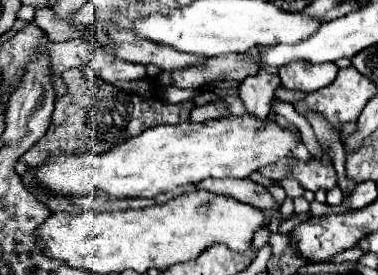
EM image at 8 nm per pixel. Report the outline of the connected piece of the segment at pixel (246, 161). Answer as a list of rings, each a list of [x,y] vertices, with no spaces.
[[[227,115],[223,119],[211,119],[207,123],[177,123],[177,125],[157,125],[147,131],[143,131],[137,137],[127,139],[119,147],[111,149],[103,155],[61,155],[55,159],[47,159],[41,167],[37,167],[33,173],[37,177],[37,183],[59,195],[87,195],[91,191],[103,191],[111,197],[155,197],[159,193],[173,191],[181,185],[195,185],[207,177],[235,177],[245,179],[253,171],[277,163],[283,157],[289,157],[295,145],[301,141],[299,131],[293,133],[291,129],[285,129],[277,125],[273,119],[257,119],[255,115]]]

